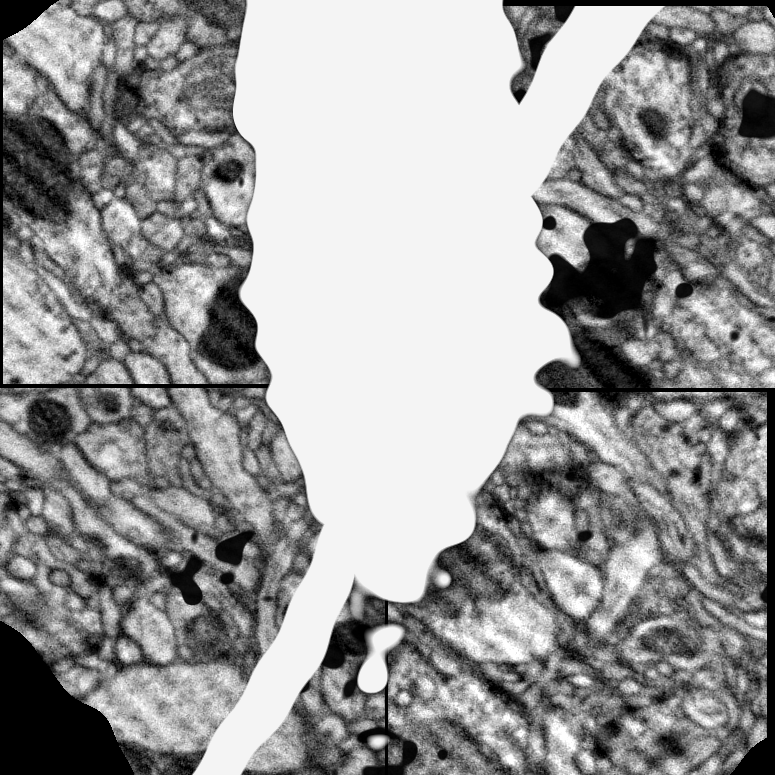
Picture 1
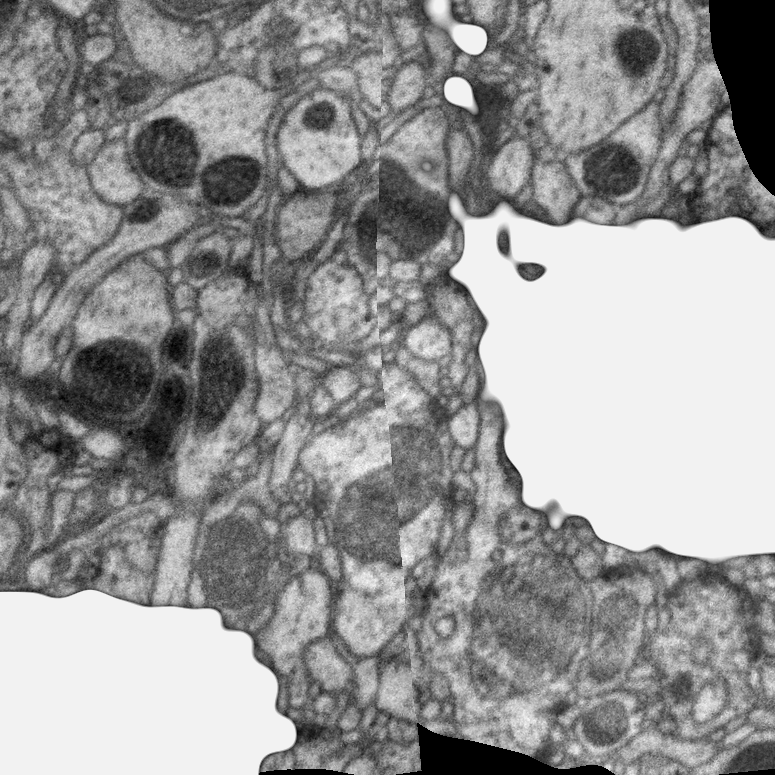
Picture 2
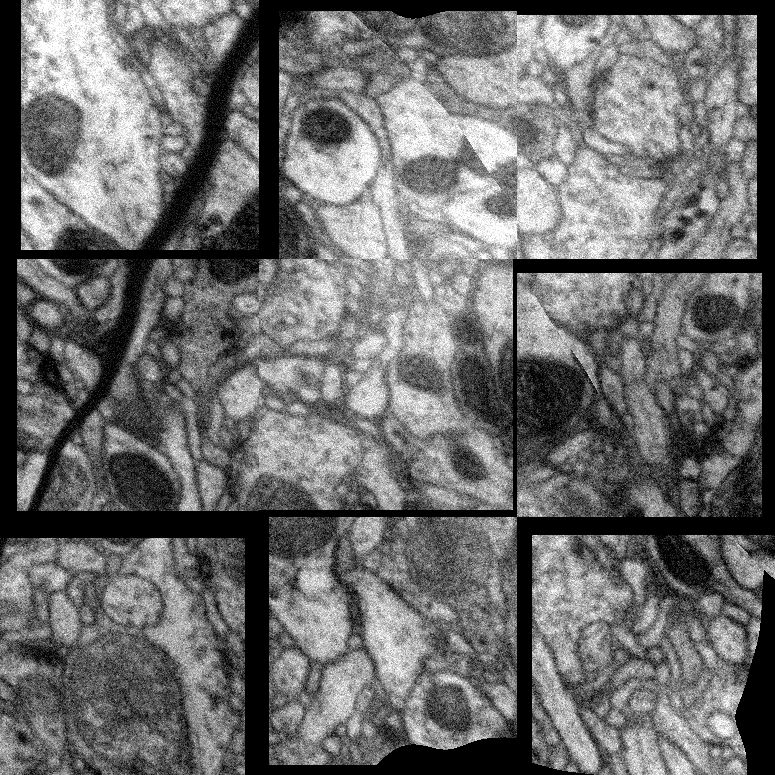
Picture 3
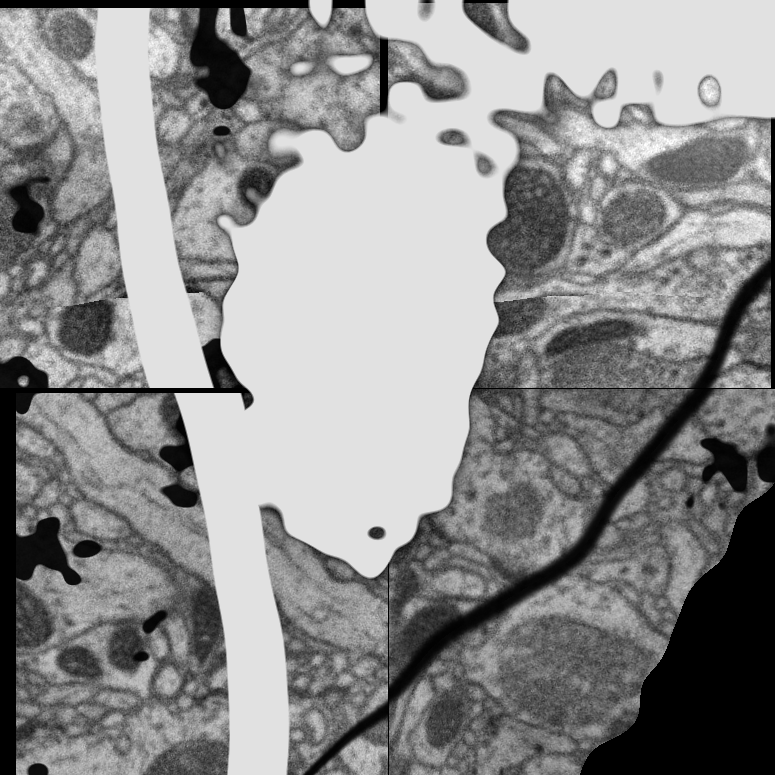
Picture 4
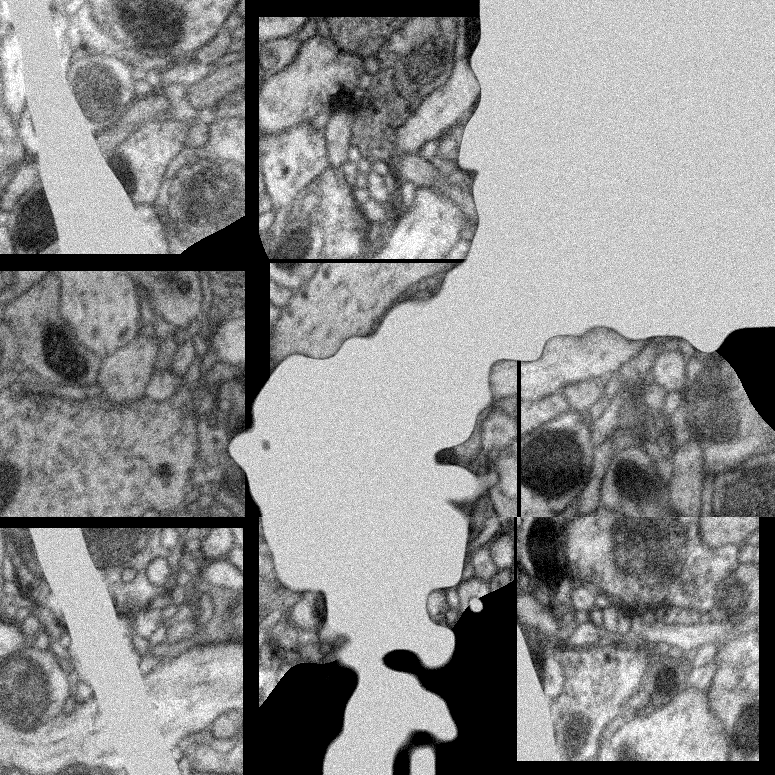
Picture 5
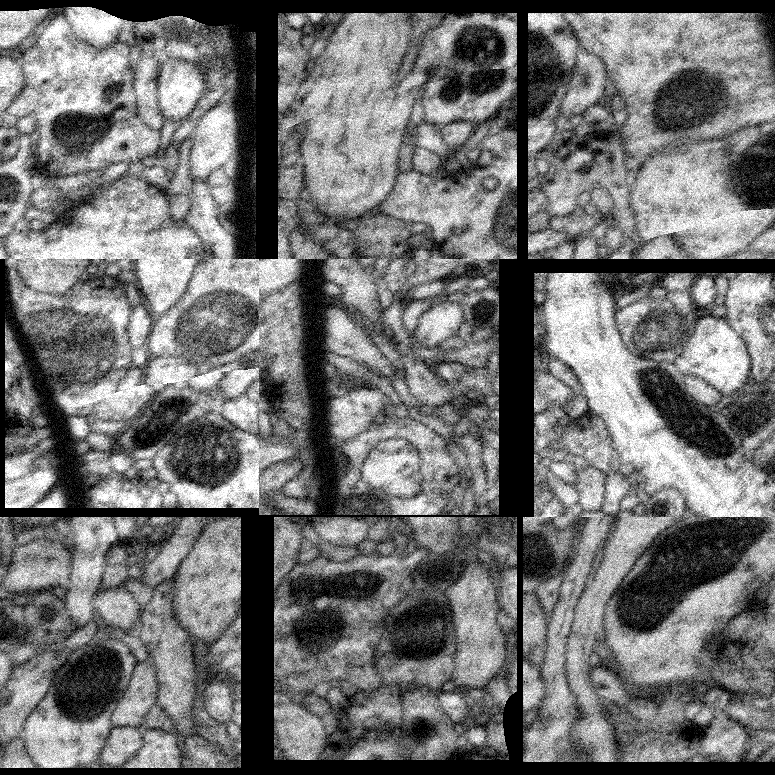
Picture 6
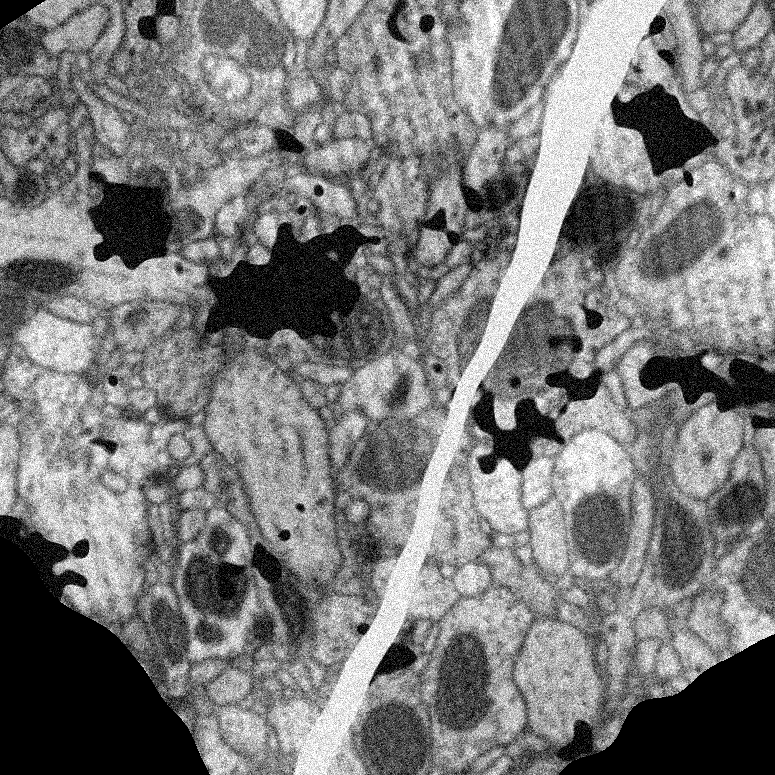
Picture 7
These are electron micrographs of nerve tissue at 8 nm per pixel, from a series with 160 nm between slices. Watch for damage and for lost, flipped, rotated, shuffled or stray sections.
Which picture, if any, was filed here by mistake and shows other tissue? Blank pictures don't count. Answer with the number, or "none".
none

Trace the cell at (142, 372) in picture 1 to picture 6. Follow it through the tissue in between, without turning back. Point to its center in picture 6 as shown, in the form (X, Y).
(300, 735)

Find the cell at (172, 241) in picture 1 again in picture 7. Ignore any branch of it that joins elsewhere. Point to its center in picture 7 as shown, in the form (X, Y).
(537, 488)

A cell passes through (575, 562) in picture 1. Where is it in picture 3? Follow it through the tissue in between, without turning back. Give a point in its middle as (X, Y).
(398, 639)

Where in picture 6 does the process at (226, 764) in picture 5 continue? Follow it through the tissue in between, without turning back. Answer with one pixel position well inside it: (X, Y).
(241, 413)

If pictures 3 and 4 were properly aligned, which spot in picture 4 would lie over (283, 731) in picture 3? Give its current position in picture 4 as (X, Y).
(673, 579)

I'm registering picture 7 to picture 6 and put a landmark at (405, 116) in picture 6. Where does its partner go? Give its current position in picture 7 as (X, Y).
(246, 499)

